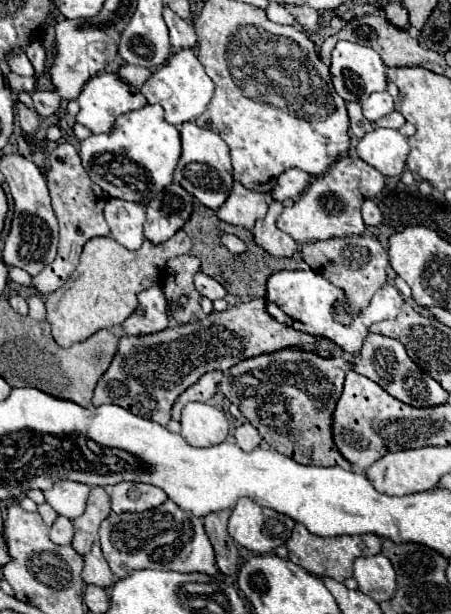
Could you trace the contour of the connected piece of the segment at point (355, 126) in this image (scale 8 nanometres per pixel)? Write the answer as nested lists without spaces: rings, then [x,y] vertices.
[[[349,103],[347,105],[347,111],[349,111],[349,119],[351,119],[351,131],[357,139],[361,139],[365,133],[373,131],[373,123],[369,123],[363,113],[361,113],[361,105],[359,103]]]

